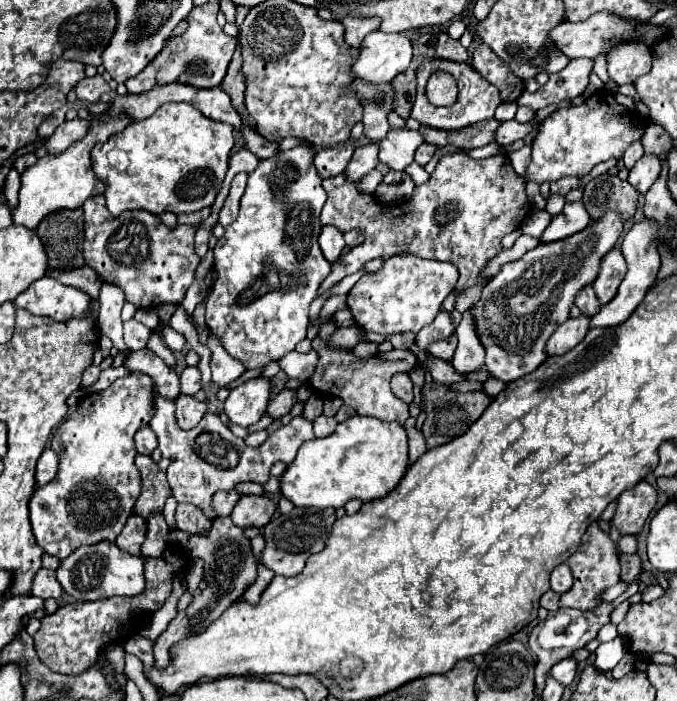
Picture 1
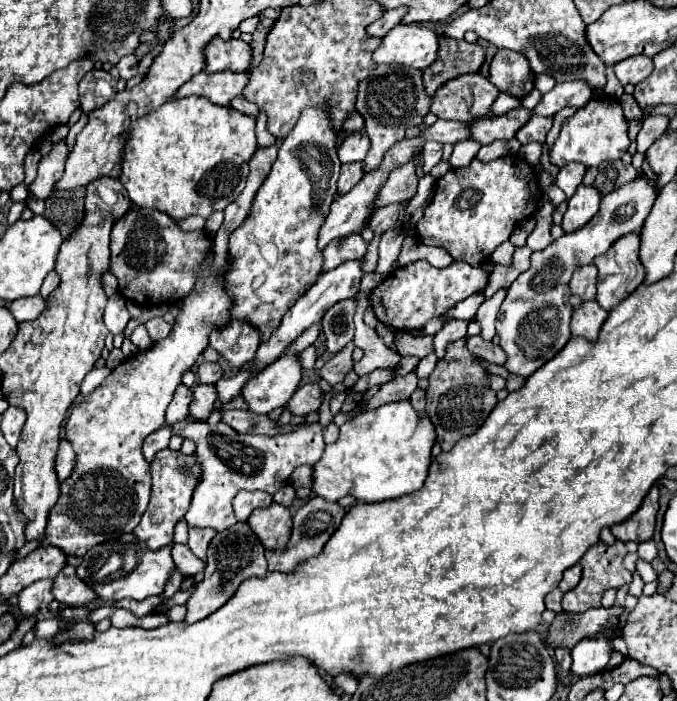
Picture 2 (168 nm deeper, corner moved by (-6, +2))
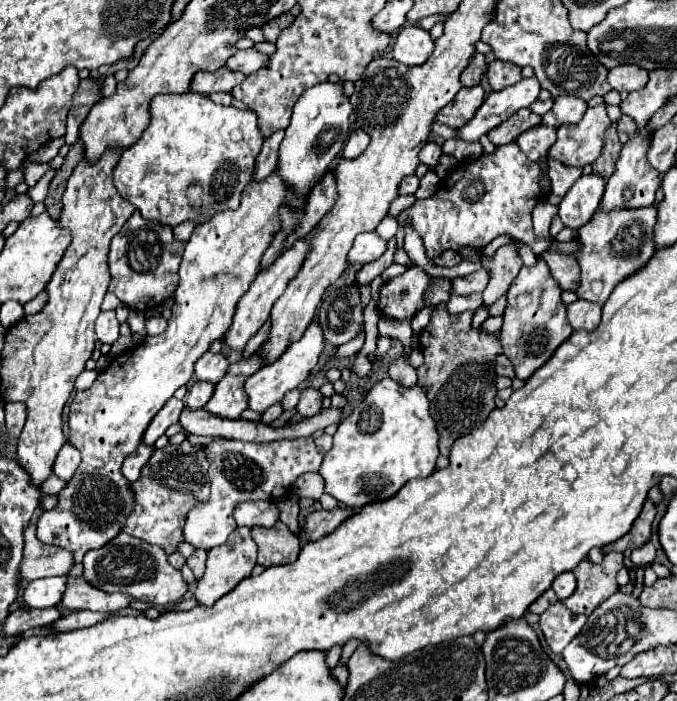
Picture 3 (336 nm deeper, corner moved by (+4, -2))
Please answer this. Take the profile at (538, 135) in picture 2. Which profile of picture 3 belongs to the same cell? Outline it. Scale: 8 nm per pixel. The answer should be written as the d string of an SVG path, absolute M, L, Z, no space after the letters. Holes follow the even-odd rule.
M534 126L526 132L522 132L516 140L516 144L520 146L520 150L530 158L530 160L538 160L542 156L548 154L548 148L554 144L556 140L556 130L550 126Z

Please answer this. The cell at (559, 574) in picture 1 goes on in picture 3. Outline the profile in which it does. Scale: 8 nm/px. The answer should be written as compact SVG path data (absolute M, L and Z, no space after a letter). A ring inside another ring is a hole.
M564 572L564 574L560 574L558 578L554 578L552 590L556 592L556 596L558 596L560 600L568 598L568 596L576 590L576 578L574 578L574 574L572 574L572 572Z

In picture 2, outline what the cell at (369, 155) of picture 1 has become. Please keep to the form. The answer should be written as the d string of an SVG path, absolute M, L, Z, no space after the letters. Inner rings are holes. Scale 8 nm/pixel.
M352 162L352 164L342 164L342 170L340 170L340 178L338 178L338 188L336 188L336 194L342 196L342 194L348 194L364 176L364 172L360 170L360 166L364 166L362 162Z

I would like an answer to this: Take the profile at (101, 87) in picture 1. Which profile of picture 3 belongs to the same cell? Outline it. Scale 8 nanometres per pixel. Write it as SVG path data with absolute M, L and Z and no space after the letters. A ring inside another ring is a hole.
M94 78L80 80L78 90L74 92L74 98L72 98L70 114L68 114L68 126L66 126L66 144L68 146L78 140L78 128L80 128L82 120L86 118L90 108L94 104L98 104L100 100L102 100L102 88L98 86L98 80L94 80Z

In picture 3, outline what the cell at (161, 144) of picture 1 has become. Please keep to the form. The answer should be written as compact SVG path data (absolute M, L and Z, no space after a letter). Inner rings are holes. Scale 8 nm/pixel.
M194 92L154 96L150 102L150 124L140 140L130 146L118 160L114 168L114 186L118 188L120 196L124 196L148 220L156 220L166 226L178 226L184 220L192 220L196 224L208 222L218 212L238 208L242 190L252 180L254 160L262 148L262 142L264 138L258 132L256 114L252 110L218 106L206 96ZM194 184L202 188L202 204L198 208L188 196L188 188Z

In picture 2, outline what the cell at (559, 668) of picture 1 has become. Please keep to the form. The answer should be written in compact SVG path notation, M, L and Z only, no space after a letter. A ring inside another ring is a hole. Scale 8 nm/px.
M620 616L616 622L608 620L596 634L582 638L572 648L572 674L574 676L592 676L598 672L604 672L614 648L610 646L610 638L622 636L624 624L620 622Z

